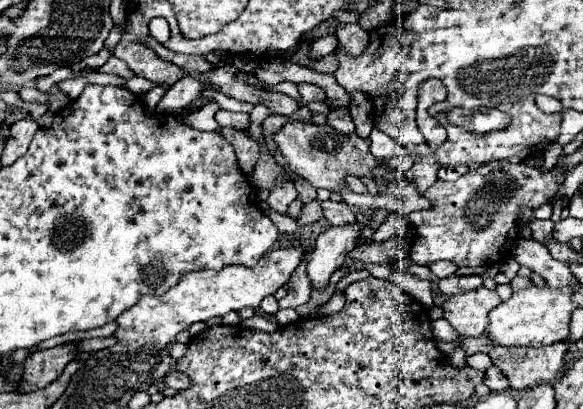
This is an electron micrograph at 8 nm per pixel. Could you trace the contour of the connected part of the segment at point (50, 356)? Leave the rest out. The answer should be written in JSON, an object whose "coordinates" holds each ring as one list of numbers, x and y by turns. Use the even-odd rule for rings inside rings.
{"coordinates":[[67,343,67,345,45,349,45,351,35,351,25,361,25,373,19,383,19,391,29,393,29,391,43,389,51,381,55,381,63,373,65,365,73,361,75,357,77,357,75,343]]}

